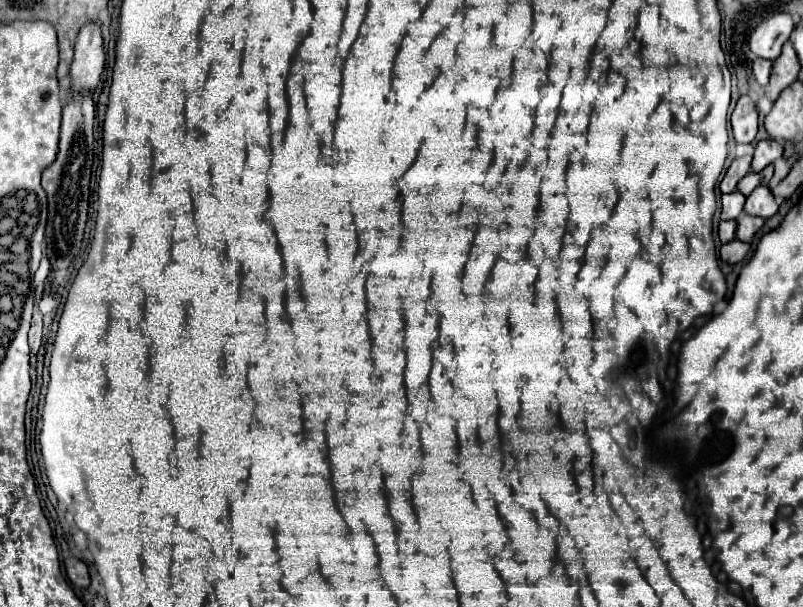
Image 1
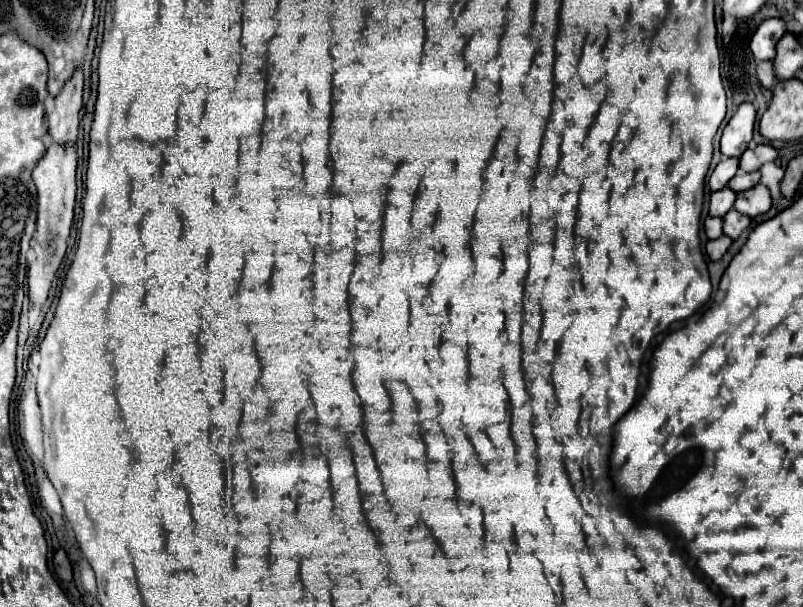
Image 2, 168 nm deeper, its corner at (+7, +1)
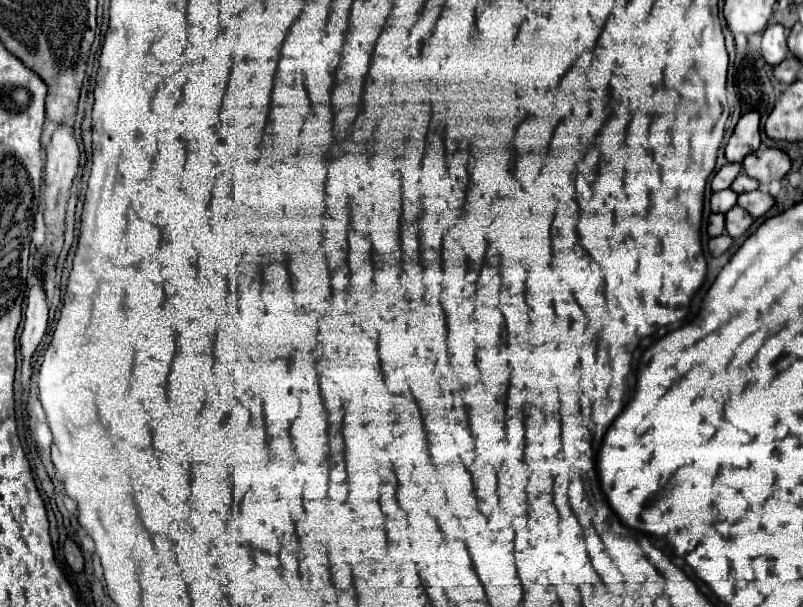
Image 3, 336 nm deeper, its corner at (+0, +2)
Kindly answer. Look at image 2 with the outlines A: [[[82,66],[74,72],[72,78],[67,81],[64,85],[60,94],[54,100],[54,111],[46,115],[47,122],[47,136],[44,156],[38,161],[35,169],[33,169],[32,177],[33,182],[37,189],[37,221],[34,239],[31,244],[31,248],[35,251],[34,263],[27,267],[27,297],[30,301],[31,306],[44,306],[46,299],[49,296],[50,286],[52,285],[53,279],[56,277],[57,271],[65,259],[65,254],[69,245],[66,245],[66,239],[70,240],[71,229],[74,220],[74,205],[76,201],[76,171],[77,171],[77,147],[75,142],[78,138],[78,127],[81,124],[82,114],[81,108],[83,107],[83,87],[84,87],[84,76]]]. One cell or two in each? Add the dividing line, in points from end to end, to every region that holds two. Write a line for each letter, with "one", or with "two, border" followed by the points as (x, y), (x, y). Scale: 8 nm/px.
A: two, border (48, 141), (50, 140), (62, 145), (74, 144)

